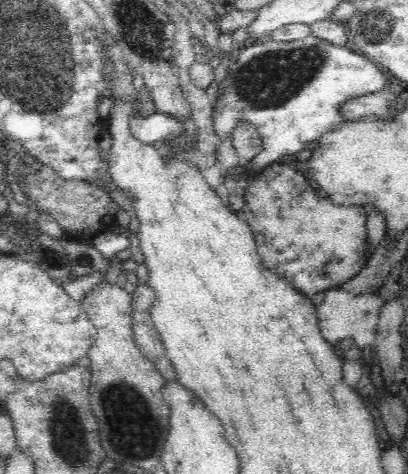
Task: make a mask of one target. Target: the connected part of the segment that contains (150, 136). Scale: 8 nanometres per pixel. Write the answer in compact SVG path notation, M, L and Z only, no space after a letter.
M155 112L148 117L131 117L130 131L135 138L149 145L155 144L157 140L183 134L182 124L163 112Z

